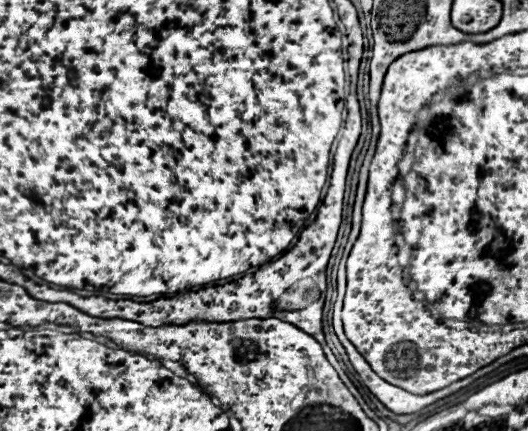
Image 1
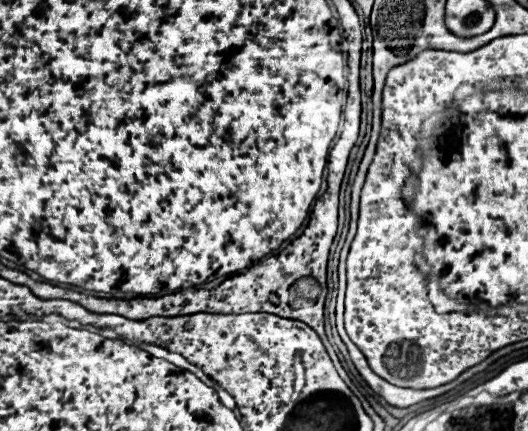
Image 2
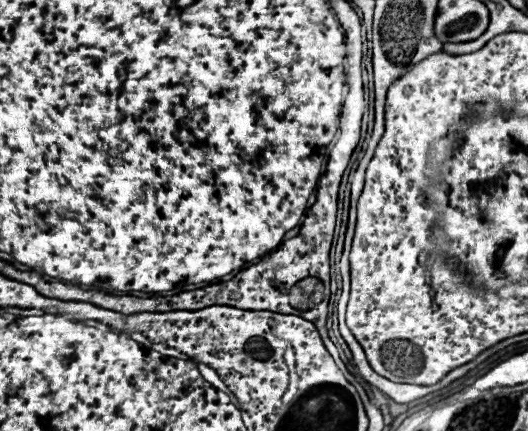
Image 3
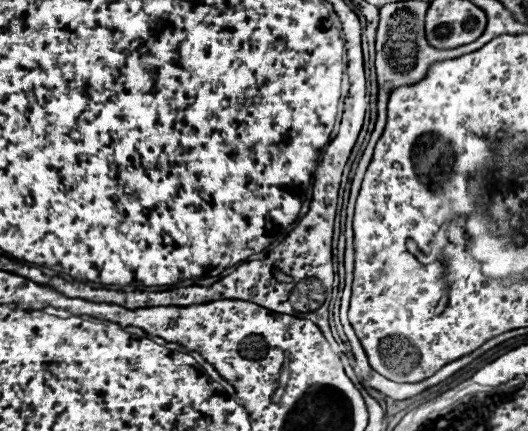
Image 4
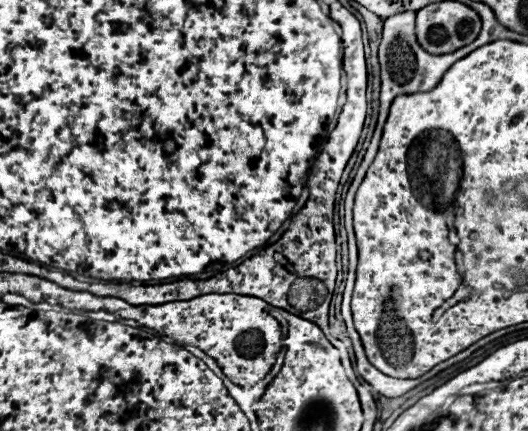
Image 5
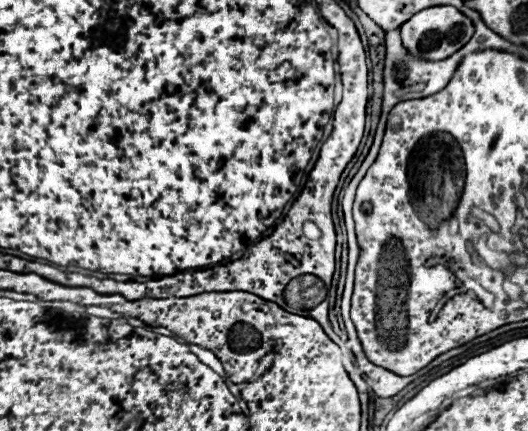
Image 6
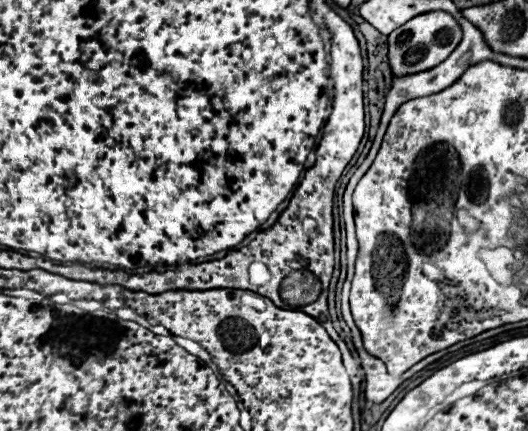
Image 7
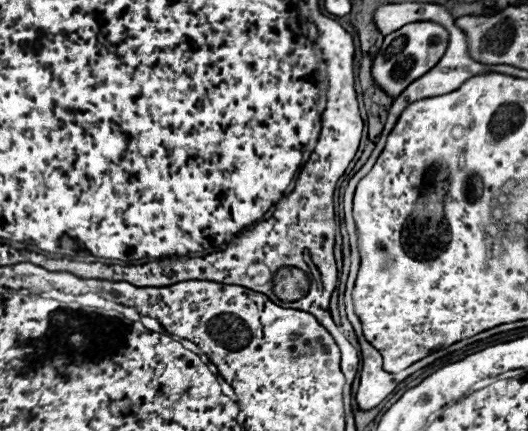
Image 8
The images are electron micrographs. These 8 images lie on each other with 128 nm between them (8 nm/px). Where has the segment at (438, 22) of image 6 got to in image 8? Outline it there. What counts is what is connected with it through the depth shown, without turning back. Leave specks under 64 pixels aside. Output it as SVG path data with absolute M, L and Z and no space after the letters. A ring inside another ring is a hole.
M422 20L422 22L412 22L402 26L400 30L386 36L378 56L374 58L372 64L374 82L380 88L384 88L392 98L396 98L412 80L420 78L422 74L434 68L434 64L444 56L448 48L448 40L450 40L448 30L438 22Z

